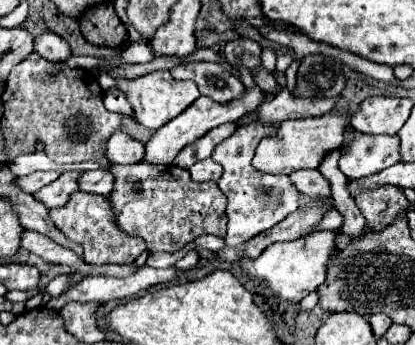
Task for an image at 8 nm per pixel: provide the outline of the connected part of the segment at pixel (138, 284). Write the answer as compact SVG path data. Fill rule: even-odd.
M144 265L138 273L126 277L126 279L116 279L116 277L84 277L80 283L68 287L62 295L52 297L48 303L44 303L44 309L50 311L60 311L66 303L78 301L96 301L96 303L106 303L110 299L124 299L130 297L142 289L148 289L156 283L164 283L178 277L178 271L174 267L170 269L154 269Z

